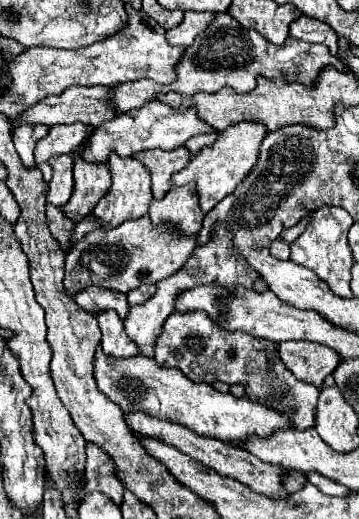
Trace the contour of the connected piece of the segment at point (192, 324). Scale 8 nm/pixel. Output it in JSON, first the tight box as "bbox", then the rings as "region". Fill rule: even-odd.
{"bbox":[154,310,320,430],"region":[[[202,310],[172,312],[166,318],[162,334],[154,344],[154,360],[164,368],[182,370],[194,382],[212,384],[214,380],[220,380],[226,384],[244,384],[246,394],[252,400],[260,400],[262,404],[288,414],[296,430],[314,426],[314,412],[320,390],[302,380],[296,380],[286,370],[286,366],[282,366],[280,358],[276,356],[276,344],[262,338],[250,338],[250,334],[244,332],[218,330],[218,326]],[[270,356],[274,358],[272,370],[268,370]]]}

